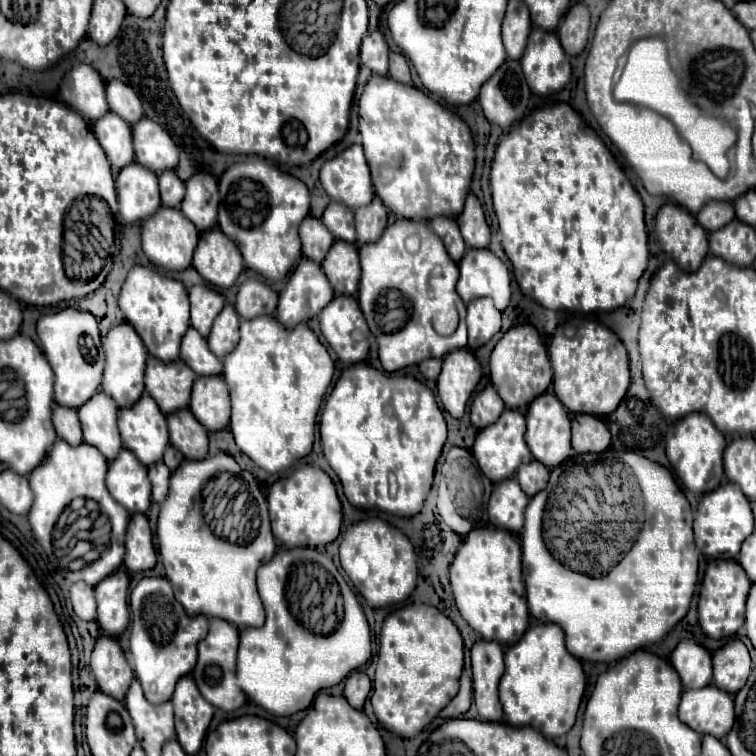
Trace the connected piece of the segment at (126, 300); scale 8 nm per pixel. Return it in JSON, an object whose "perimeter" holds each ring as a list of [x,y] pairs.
{"perimeter":[[[136,265],[122,287],[120,293],[120,309],[126,315],[126,321],[132,323],[132,327],[142,337],[146,349],[150,355],[162,359],[162,361],[174,361],[180,351],[180,341],[190,327],[190,303],[188,303],[188,291],[186,287],[172,279],[160,275],[152,267]]]}

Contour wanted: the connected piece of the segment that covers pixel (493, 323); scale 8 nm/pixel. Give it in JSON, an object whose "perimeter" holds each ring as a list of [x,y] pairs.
{"perimeter":[[[486,297],[472,299],[468,303],[468,349],[478,349],[488,343],[498,331],[502,323],[502,313],[494,307],[494,303]]]}

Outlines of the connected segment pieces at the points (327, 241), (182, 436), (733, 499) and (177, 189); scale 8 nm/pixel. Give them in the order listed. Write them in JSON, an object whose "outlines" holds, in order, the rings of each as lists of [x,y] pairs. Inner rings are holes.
{"outlines":[[[[308,215],[300,223],[300,241],[302,241],[302,253],[312,261],[322,263],[322,259],[326,257],[328,249],[334,243],[334,237],[320,219]]],[[[190,409],[168,415],[170,443],[186,459],[204,459],[208,455],[208,431],[194,419]]],[[[726,481],[718,489],[706,493],[698,503],[698,515],[694,519],[694,541],[696,547],[716,559],[734,559],[740,551],[742,541],[754,533],[754,517],[750,501],[742,495],[740,487]]],[[[162,171],[160,179],[160,195],[164,207],[180,207],[184,195],[184,181],[174,171]]]]}

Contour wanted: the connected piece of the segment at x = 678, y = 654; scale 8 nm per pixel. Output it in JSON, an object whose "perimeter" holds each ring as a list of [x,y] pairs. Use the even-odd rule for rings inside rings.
{"perimeter":[[[682,639],[670,655],[672,667],[678,671],[684,689],[706,687],[712,683],[712,663],[710,653],[688,639]]]}

